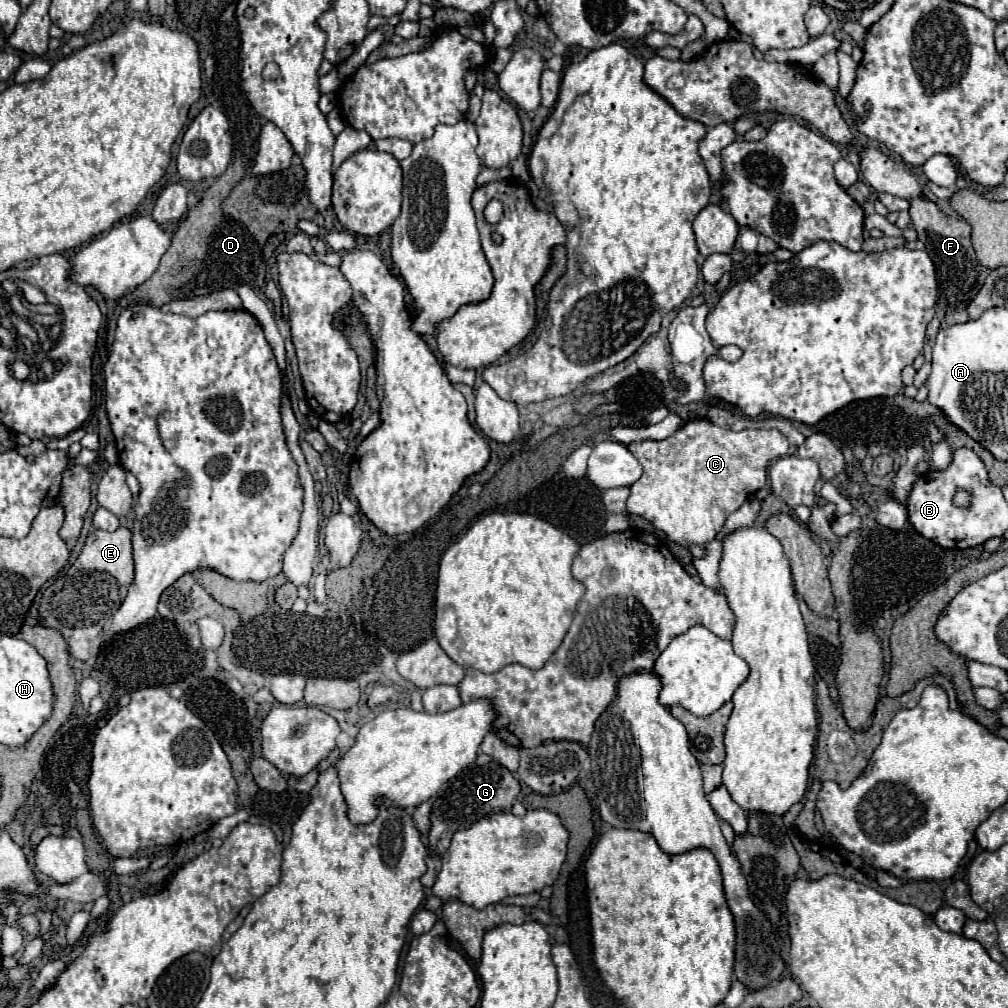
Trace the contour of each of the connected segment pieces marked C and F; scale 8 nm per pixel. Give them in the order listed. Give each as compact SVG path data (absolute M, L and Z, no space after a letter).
M697 419L685 423L671 437L663 441L637 441L627 445L629 451L643 465L643 475L631 485L631 495L627 499L627 511L651 521L661 529L673 543L687 547L693 557L703 557L705 547L721 531L723 521L737 511L749 495L757 493L767 479L767 465L787 453L789 441L777 429L743 429L731 431L721 429L707 419Z
M913 199L909 207L909 215L913 221L913 227L919 233L919 239L925 243L925 249L929 257L937 263L937 287L939 287L939 315L949 315L953 311L963 311L969 307L977 291L983 287L983 281L989 273L987 267L979 265L979 259L975 255L975 249L971 245L971 227L963 219L953 219L947 213L943 213L937 203L931 199Z

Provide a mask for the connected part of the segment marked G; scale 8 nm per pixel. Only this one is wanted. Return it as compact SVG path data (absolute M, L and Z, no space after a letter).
M491 761L489 763L489 771L487 771L487 765L481 765L481 767L475 765L475 767L465 769L457 779L451 781L451 785L443 791L443 795L433 803L433 811L431 811L431 833L429 833L429 845L431 845L431 849L435 849L437 839L449 827L451 827L451 831L465 829L471 823L475 823L477 819L487 817L489 813L511 811L513 799L519 793L521 793L519 781L515 781L513 773L507 767L503 767L501 763L497 763L497 761Z

